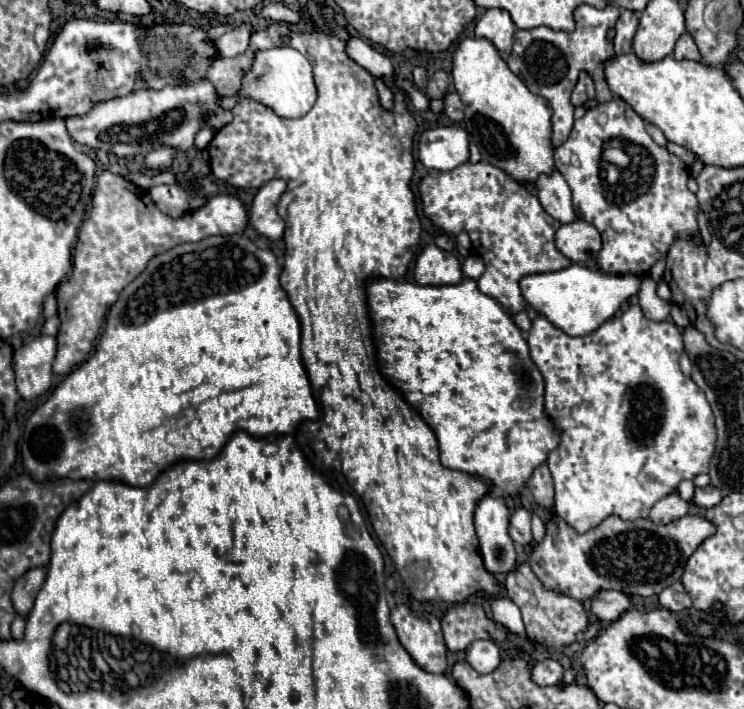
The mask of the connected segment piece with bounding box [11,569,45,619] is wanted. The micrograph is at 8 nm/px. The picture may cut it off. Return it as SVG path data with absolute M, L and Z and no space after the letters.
M31 569L21 579L15 581L15 587L13 587L13 593L11 593L11 601L13 601L13 607L15 607L17 615L21 615L23 619L33 609L35 595L39 593L39 587L43 585L43 579L45 579L45 571L43 569Z

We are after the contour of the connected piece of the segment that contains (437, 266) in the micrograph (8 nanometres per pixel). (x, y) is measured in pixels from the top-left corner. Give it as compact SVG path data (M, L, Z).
M427 245L415 261L415 281L419 285L455 285L463 281L461 265L455 255Z

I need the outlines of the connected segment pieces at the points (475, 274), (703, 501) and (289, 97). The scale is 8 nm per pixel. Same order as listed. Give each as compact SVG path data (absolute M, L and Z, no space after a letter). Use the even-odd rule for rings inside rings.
M467 257L465 263L463 263L463 273L465 277L469 279L479 279L479 275L483 275L485 271L485 265L483 265L483 259L479 257Z
M707 485L707 487L703 487L703 489L697 487L693 501L695 501L699 507L703 507L703 509L715 507L715 505L721 503L721 491L719 491L717 487L711 487L711 485Z
M273 47L267 51L259 51L253 63L253 71L243 77L243 95L265 103L279 117L303 117L317 99L309 59L293 47Z

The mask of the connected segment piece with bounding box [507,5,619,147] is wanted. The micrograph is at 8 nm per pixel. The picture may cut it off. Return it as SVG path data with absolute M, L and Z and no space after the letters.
M581 5L575 11L577 27L571 33L565 31L553 31L549 27L535 27L535 29L519 29L515 33L515 43L511 57L507 59L509 69L523 79L523 83L529 87L531 93L541 95L549 101L553 115L551 115L551 143L553 147L559 147L567 141L567 135L573 127L573 105L569 101L571 91L577 83L577 77L581 71L589 71L589 75L595 81L597 87L597 99L599 103L607 103L607 99L613 99L613 93L607 85L603 63L615 59L615 51L611 41L607 39L609 27L615 25L619 17L617 7L609 5L605 9L595 9L591 5Z

